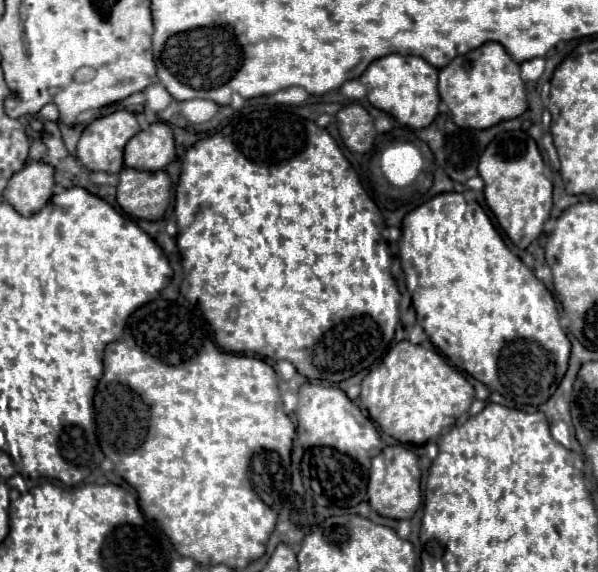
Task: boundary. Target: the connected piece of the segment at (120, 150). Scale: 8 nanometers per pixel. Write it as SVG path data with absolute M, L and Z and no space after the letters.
M118 110L110 116L98 118L92 122L78 142L78 160L82 166L90 172L106 172L106 174L118 174L124 168L124 146L126 142L140 132L140 126L136 122L136 116L126 110Z

